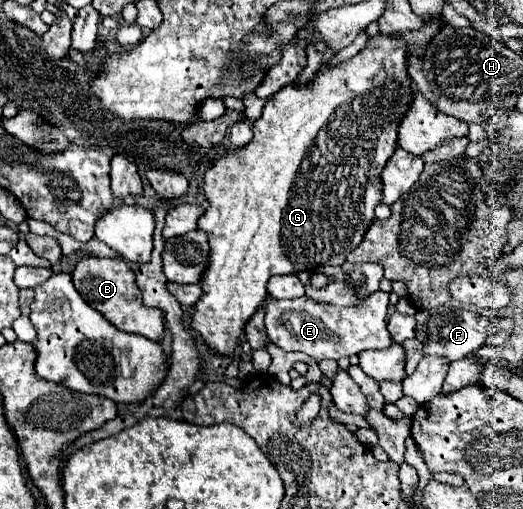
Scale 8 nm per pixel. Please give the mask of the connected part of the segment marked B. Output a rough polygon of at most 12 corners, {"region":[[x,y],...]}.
{"region":[[82,258],[80,296],[118,330],[154,342],[164,312],[144,306],[120,258]]}

